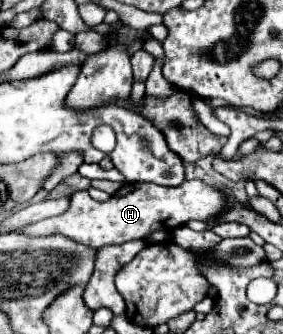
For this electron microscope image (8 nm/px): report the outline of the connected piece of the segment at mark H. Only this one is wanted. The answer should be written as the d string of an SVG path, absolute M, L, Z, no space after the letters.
M185 181L179 187L161 187L155 183L125 183L115 195L105 203L91 199L87 191L77 191L71 195L71 205L65 213L37 221L25 229L19 229L25 235L53 235L65 233L75 241L93 247L105 245L123 245L131 239L145 239L151 231L157 229L175 229L185 225L191 219L205 221L217 215L225 207L225 197L211 185L203 181Z

